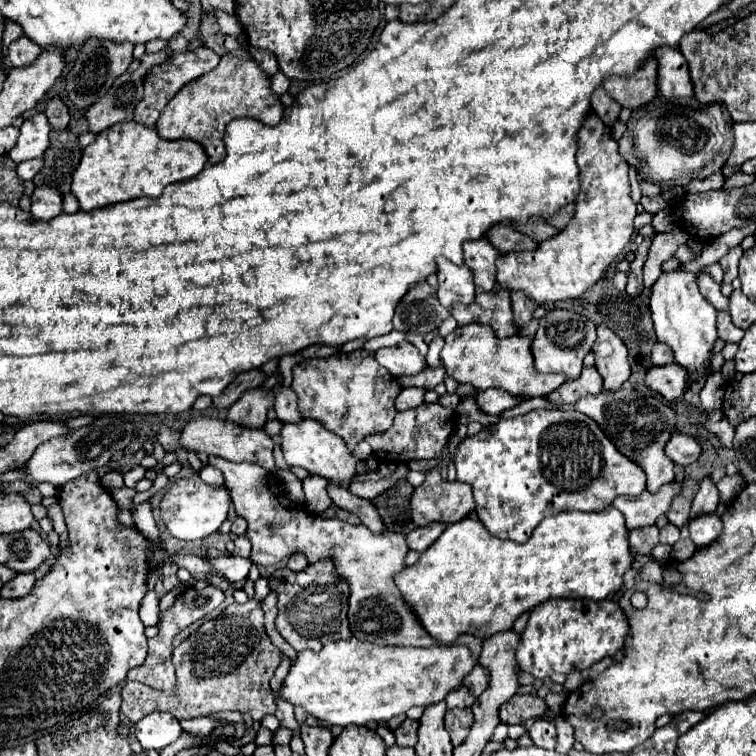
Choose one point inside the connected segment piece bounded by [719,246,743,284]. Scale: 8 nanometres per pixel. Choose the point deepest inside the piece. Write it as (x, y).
(729, 262)

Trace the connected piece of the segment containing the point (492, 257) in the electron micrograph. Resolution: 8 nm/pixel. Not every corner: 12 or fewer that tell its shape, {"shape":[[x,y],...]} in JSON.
{"shape":[[489,240],[465,244],[465,264],[481,290],[495,286],[501,252]]}

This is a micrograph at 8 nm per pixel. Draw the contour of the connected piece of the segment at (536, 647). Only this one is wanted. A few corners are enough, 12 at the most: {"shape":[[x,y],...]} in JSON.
{"shape":[[547,600],[515,658],[543,682],[623,648],[613,600]]}

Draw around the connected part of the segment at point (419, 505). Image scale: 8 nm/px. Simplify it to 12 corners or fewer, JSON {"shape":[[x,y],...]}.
{"shape":[[437,468],[411,494],[411,520],[457,522],[475,510],[465,482]]}

